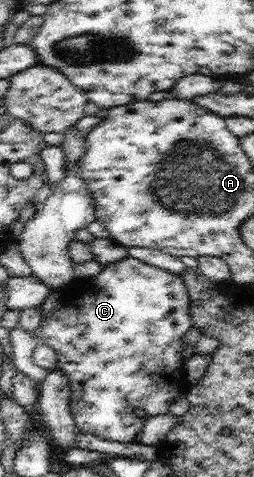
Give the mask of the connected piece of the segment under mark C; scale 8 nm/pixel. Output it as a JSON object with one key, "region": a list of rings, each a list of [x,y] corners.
{"region":[[[130,256],[121,262],[103,266],[102,272],[96,277],[91,279],[76,278],[73,283],[59,289],[59,291],[63,292],[63,305],[51,317],[45,318],[39,333],[42,336],[43,343],[56,348],[59,354],[58,368],[63,370],[71,380],[71,388],[73,388],[71,408],[81,432],[103,436],[103,438],[115,442],[131,443],[137,441],[147,421],[151,418],[171,413],[173,402],[177,400],[177,396],[181,396],[181,390],[183,390],[181,386],[185,382],[185,378],[183,378],[185,374],[183,374],[183,356],[181,356],[181,352],[189,350],[189,348],[185,348],[183,336],[192,327],[192,299],[187,286],[184,284],[184,278],[171,272],[171,270],[147,264],[147,262],[139,260],[139,258]]]}

